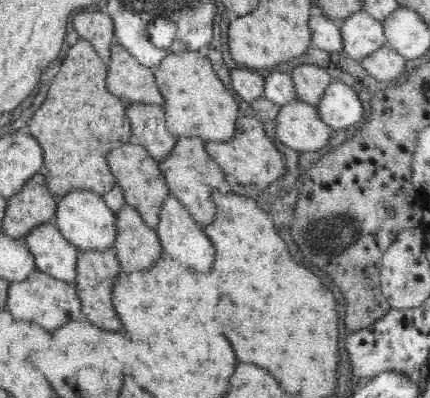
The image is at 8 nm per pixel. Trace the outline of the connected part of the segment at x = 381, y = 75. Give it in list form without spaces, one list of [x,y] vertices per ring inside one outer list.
[[[385,44],[383,48],[363,58],[355,67],[365,78],[383,82],[392,81],[404,73],[406,60],[391,45]]]

